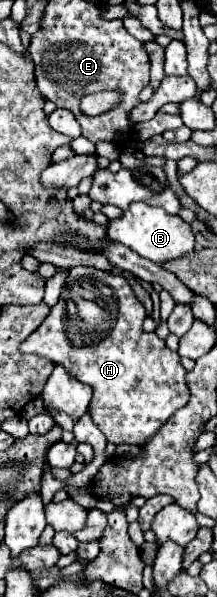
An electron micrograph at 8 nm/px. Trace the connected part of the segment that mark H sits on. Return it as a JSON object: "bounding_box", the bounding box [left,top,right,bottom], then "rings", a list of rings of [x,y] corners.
{"bounding_box":[20,267,190,445],"rings":[[[72,267],[68,279],[100,279],[100,283],[112,287],[118,299],[114,329],[88,329],[86,321],[68,313],[66,299],[62,297],[20,349],[64,365],[76,379],[92,385],[92,419],[106,435],[108,443],[144,445],[174,411],[188,403],[190,391],[186,385],[186,369],[182,367],[178,353],[170,351],[156,333],[142,331],[146,311],[124,275],[98,271],[94,267]]]}

